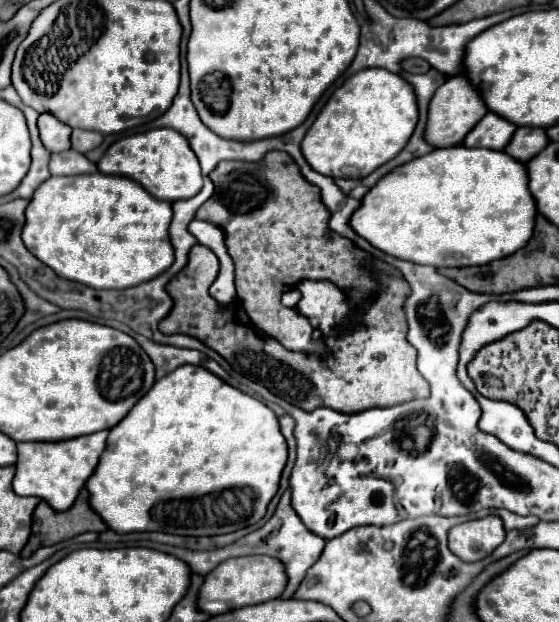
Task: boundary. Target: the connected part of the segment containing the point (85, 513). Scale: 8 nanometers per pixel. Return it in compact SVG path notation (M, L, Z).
M82 491L78 495L78 499L74 501L74 505L68 511L62 511L62 513L52 511L46 501L40 501L38 507L34 509L32 535L30 535L30 541L28 541L26 549L22 551L22 557L28 557L38 547L56 545L56 543L72 539L80 533L86 533L86 531L102 533L106 529L108 527L104 525L100 515L96 515L90 509L86 491Z

